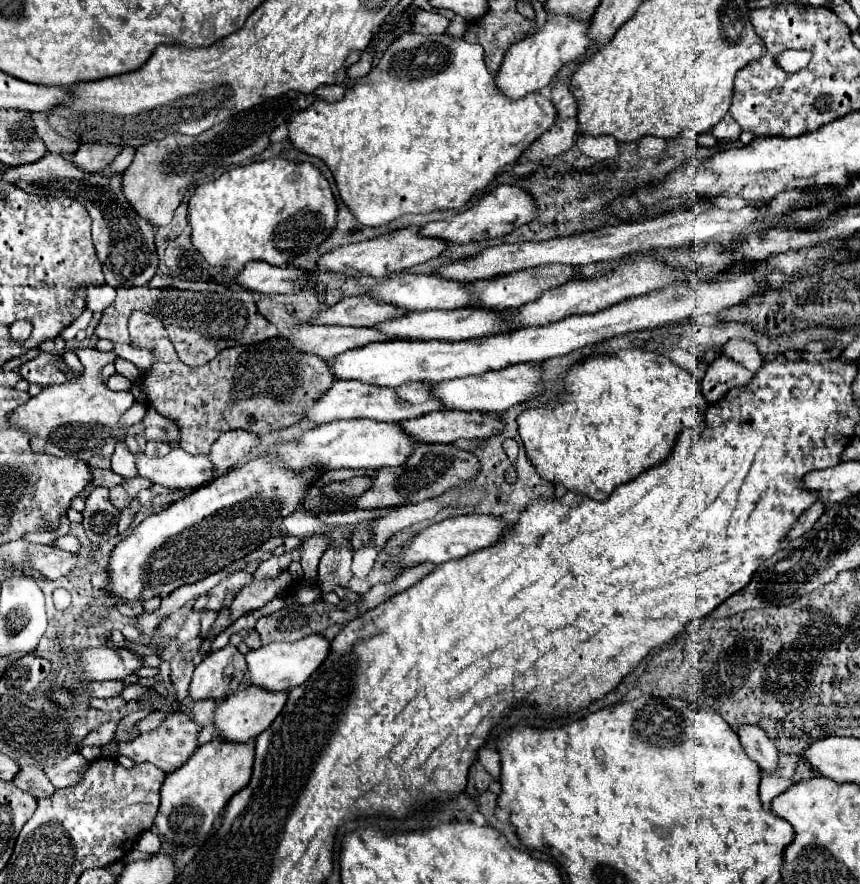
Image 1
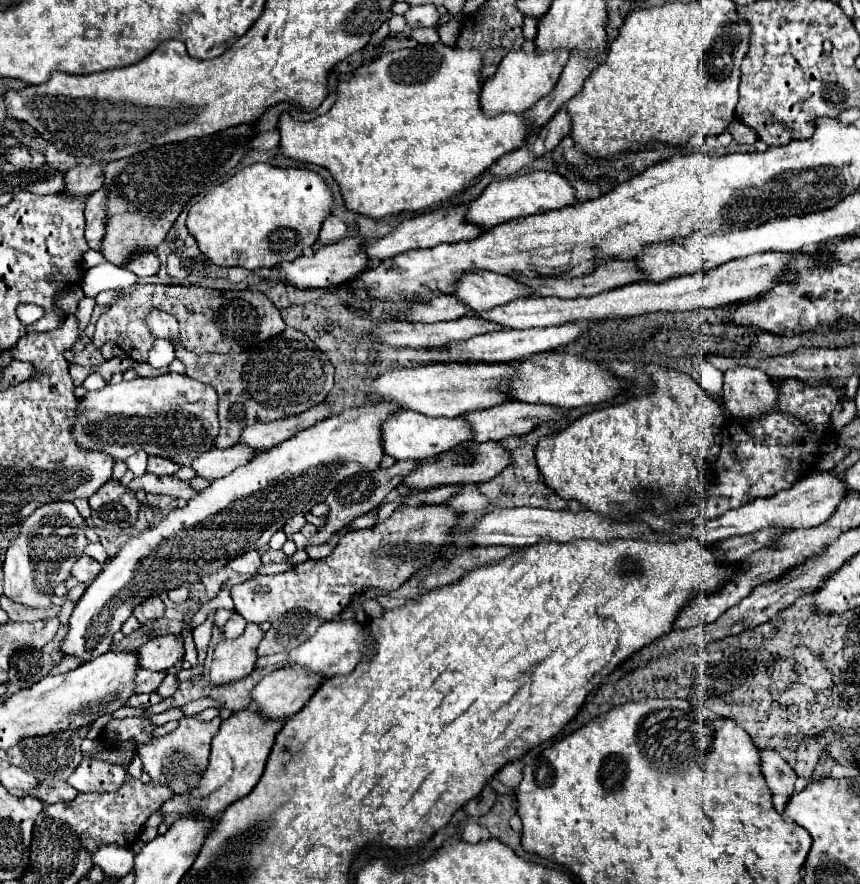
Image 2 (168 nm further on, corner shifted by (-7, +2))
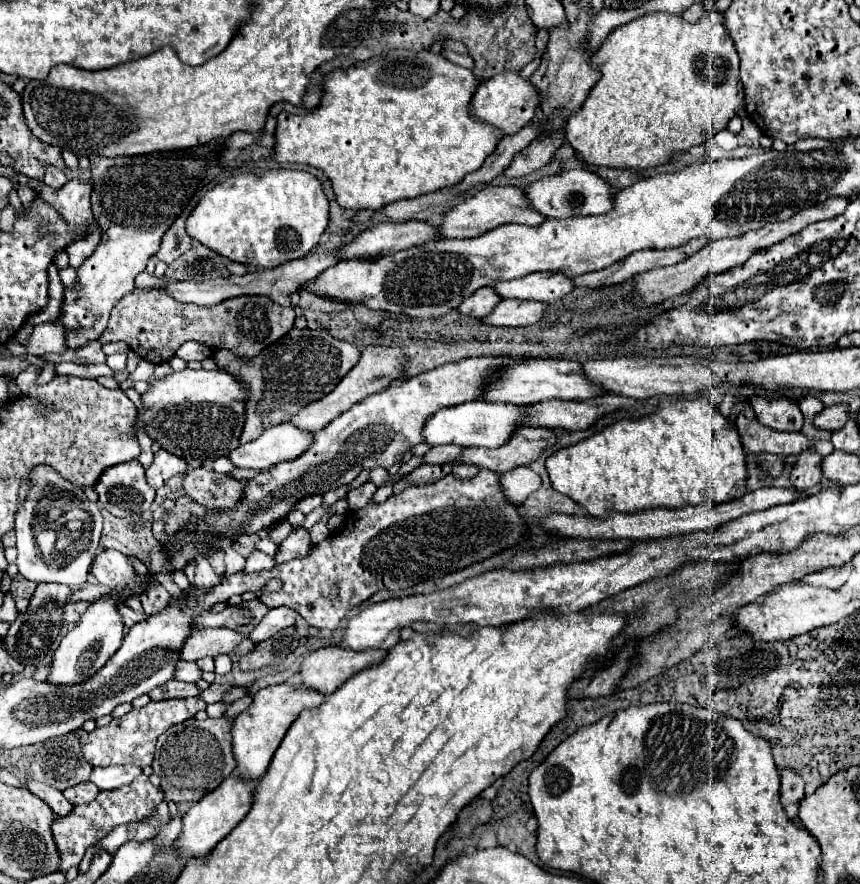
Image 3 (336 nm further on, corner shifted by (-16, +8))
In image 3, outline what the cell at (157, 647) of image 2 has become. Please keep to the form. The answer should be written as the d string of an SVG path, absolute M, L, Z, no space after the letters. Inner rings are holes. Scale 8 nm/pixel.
M226 627L220 629L196 629L188 641L184 641L180 649L182 661L198 661L202 657L216 657L220 653L230 653L246 635L230 631Z

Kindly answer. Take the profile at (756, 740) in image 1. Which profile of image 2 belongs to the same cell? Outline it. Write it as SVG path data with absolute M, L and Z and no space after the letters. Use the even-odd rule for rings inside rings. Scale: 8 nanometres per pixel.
M761 751L761 771L765 775L771 793L779 793L787 797L795 793L797 775L795 771L791 771L791 767L777 751Z

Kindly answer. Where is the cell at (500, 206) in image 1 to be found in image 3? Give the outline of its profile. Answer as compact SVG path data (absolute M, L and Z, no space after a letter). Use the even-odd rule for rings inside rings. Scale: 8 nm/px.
M570 169L556 175L546 175L538 181L532 181L524 187L526 199L530 201L530 207L538 211L544 217L572 217L572 215L600 215L612 209L612 193L610 185L602 181L596 173L586 169Z

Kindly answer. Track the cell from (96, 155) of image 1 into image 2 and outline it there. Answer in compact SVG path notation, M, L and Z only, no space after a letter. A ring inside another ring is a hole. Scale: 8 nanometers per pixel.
M93 163L91 167L79 165L65 173L65 195L75 197L89 197L97 189L103 187L103 165Z

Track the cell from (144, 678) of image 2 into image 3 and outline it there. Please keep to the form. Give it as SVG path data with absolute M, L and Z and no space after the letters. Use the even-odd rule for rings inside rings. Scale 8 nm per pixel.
M178 661L178 663L176 663L176 673L174 673L174 679L194 683L194 681L198 681L198 679L200 679L200 669L198 669L198 665L196 665L196 663Z

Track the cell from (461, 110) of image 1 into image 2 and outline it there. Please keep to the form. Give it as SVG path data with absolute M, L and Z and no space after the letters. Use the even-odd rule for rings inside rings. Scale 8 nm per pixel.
M437 43L433 47L427 47L427 45L419 45L415 49L399 49L399 51L393 51L393 53L385 53L377 59L373 59L371 63L365 63L363 67L359 67L357 71L353 73L343 73L339 75L339 85L337 85L337 99L333 103L333 107L325 113L325 115L319 115L311 121L295 121L291 119L287 113L281 113L279 117L279 135L281 135L281 143L279 143L279 149L285 157L289 159L295 159L295 161L301 161L301 163L311 163L311 165L319 165L319 167L325 167L333 179L337 181L339 189L341 189L341 195L343 195L343 201L345 201L345 207L353 213L361 213L365 217L371 217L371 219L381 219L381 217L389 217L389 215L397 215L401 211L427 211L429 207L433 207L435 203L441 203L441 201L449 201L453 195L461 193L465 189L465 183L479 177L485 169L489 169L499 157L503 157L505 153L511 153L519 147L523 147L527 143L527 137L529 137L529 131L525 129L525 119L523 115L515 115L515 113L503 113L503 115L497 115L497 117L489 117L481 111L481 105L479 105L479 93L481 93L481 55L479 51L475 49L459 49L459 47L447 47L443 43Z

